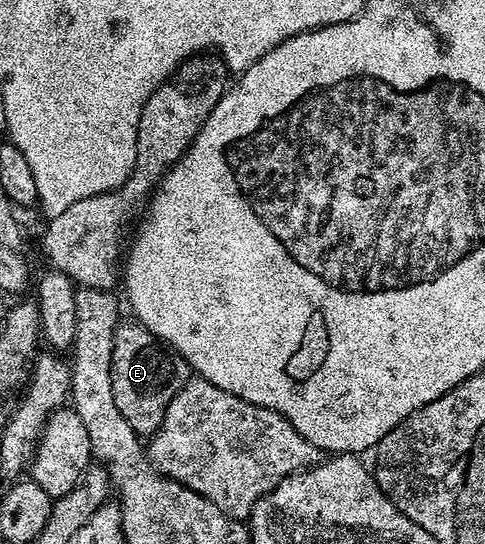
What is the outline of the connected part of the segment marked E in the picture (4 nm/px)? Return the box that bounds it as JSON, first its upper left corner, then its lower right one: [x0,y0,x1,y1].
[112,322,190,434]

